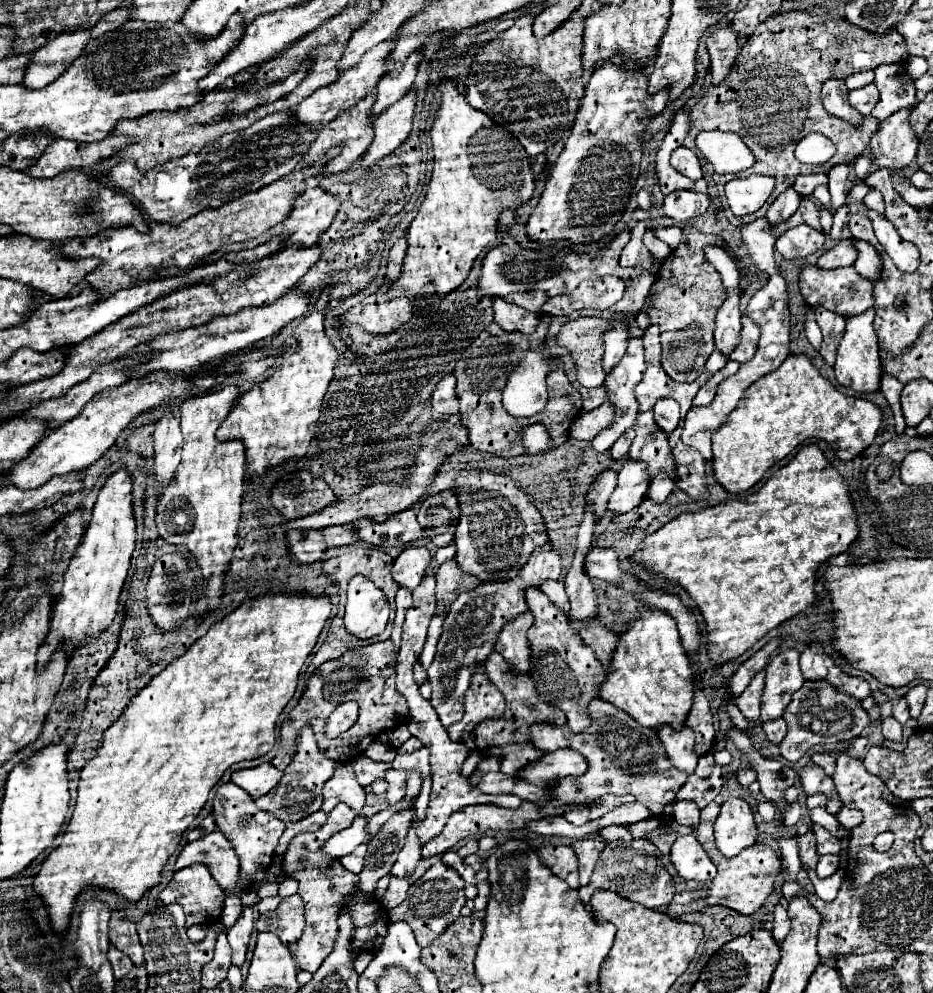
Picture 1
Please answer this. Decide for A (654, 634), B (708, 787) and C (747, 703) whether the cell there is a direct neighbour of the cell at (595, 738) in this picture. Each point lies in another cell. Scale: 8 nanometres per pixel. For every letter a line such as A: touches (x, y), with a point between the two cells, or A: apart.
A: touches (627, 714)
B: touches (682, 786)
C: apart

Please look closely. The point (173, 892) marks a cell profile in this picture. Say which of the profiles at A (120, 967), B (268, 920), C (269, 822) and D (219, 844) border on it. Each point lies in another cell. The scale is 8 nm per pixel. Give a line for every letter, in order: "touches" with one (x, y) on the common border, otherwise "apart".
A: apart
B: apart
C: touches (222, 907)
D: touches (192, 864)

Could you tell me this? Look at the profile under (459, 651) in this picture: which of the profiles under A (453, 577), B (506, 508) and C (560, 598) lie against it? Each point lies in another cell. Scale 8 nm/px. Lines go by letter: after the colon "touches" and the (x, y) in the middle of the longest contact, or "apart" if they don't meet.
A: touches (461, 593)
B: touches (519, 567)
C: touches (547, 580)

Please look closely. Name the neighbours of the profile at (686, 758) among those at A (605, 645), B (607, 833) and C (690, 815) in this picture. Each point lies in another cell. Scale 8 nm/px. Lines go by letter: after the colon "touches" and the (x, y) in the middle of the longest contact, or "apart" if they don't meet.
A: apart
B: apart
C: apart

